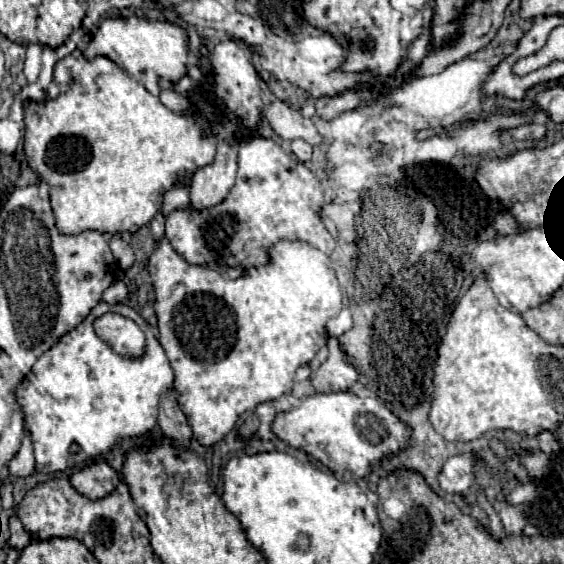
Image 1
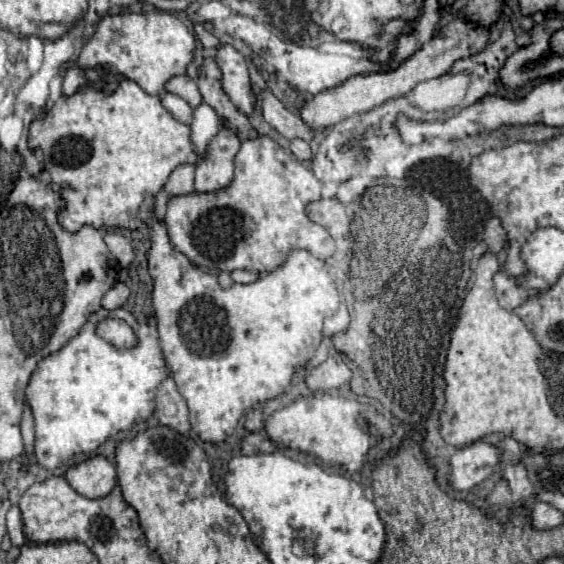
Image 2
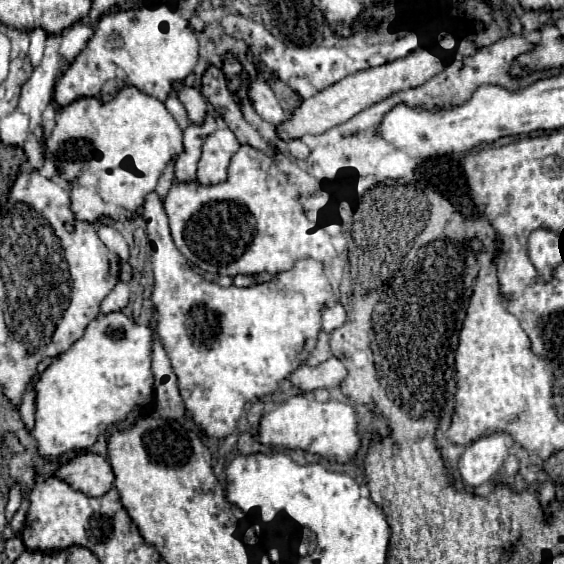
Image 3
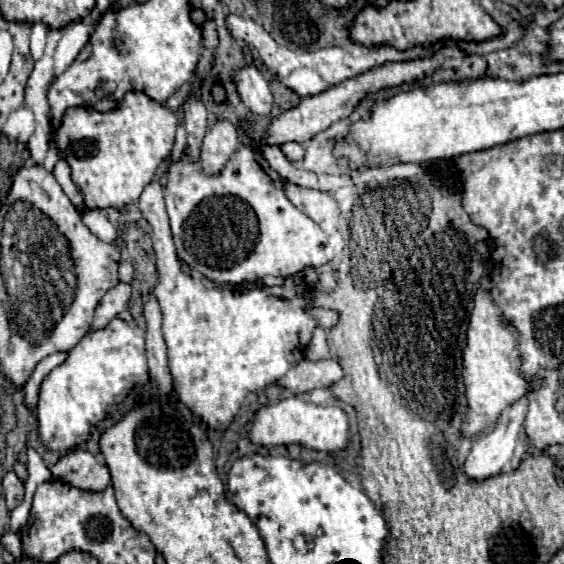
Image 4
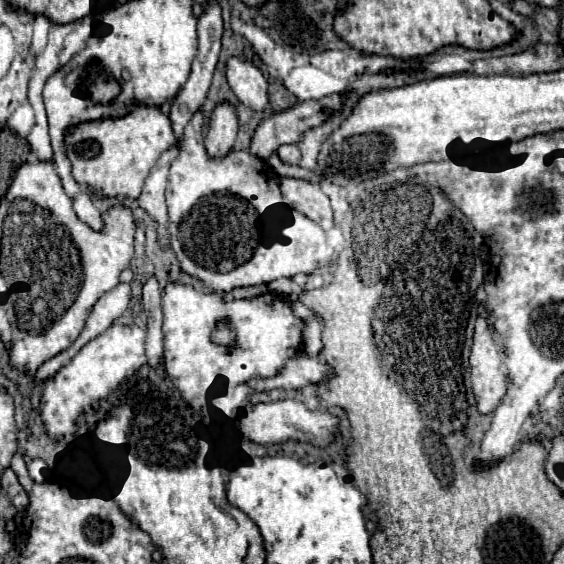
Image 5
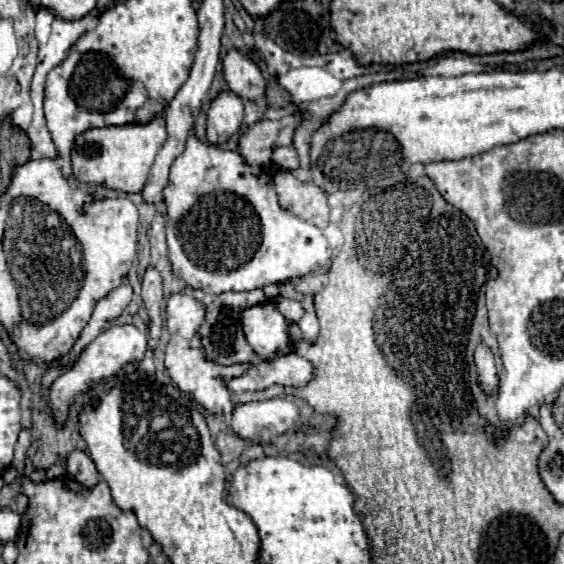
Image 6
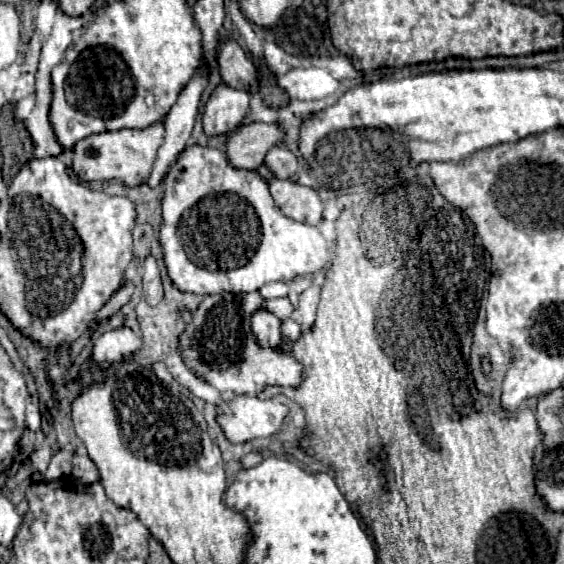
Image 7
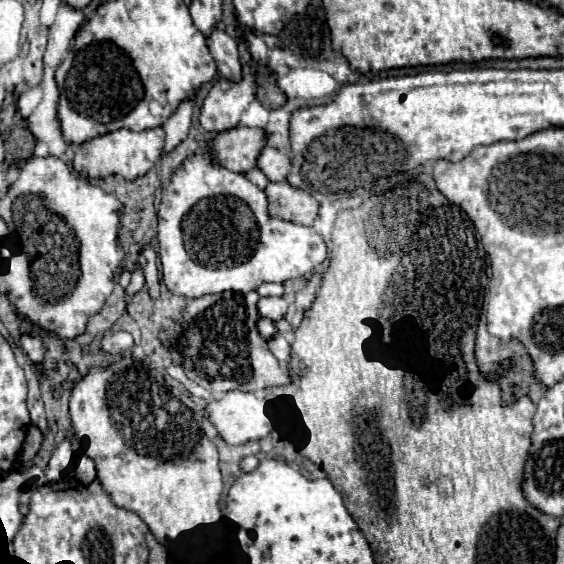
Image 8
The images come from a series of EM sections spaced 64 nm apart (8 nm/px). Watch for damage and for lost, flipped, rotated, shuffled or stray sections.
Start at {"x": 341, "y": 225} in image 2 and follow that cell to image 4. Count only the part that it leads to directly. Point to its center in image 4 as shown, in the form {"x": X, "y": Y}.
{"x": 318, "y": 206}

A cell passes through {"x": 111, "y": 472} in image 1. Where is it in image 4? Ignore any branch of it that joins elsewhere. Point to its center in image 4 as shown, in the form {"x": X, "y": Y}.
{"x": 80, "y": 469}

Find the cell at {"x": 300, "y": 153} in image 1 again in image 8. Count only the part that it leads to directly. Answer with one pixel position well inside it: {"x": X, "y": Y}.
{"x": 276, "y": 166}

